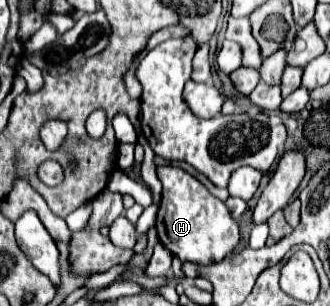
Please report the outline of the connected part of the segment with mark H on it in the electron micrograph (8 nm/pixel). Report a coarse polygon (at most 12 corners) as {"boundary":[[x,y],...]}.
{"boundary":[[157,167],[155,225],[181,261],[209,265],[241,239],[225,203],[181,167]]}

